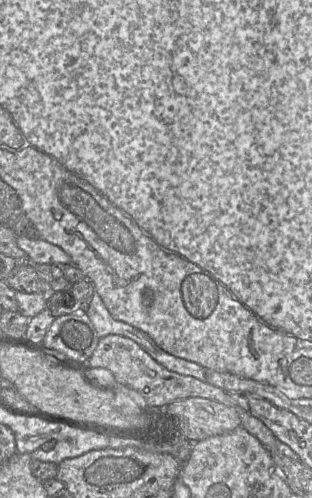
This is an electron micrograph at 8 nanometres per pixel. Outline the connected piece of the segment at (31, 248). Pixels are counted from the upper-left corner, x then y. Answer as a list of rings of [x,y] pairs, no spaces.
[[[17,236],[17,245],[26,253],[27,261],[39,264],[70,264],[71,258],[60,247],[46,240],[32,240],[26,236]]]

